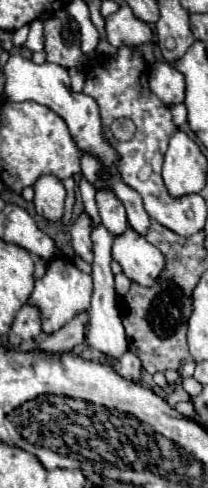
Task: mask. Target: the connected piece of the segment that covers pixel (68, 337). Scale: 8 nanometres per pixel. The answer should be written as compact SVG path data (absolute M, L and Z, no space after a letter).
M79 312L71 322L67 322L67 326L63 326L63 330L51 334L47 340L41 342L39 350L45 352L63 352L63 350L73 350L79 342L85 340L85 326L87 326L87 312Z

